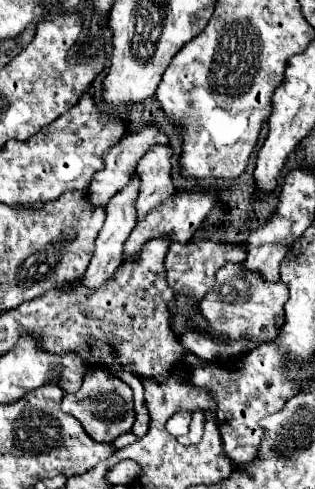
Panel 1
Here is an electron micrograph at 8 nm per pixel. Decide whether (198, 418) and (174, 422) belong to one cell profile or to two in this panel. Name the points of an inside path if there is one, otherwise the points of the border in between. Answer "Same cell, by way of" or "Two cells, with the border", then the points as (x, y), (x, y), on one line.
Two cells, with the border (177, 438), (180, 436), (184, 436), (185, 434), (188, 434), (192, 414)

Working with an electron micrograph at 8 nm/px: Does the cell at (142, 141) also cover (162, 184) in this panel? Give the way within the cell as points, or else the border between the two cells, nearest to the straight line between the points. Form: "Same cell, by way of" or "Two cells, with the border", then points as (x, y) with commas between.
Two cells, with the border (135, 171), (137, 164), (142, 160), (142, 157), (144, 157), (144, 155), (152, 147), (155, 147), (159, 144), (168, 144)

